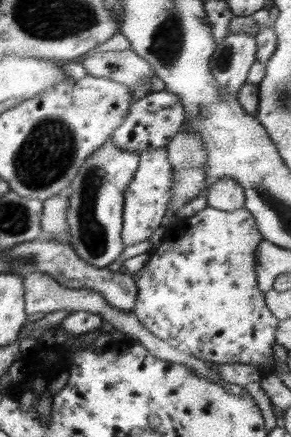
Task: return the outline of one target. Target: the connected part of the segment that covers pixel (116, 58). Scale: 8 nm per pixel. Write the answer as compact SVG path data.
M131 47L122 51L97 51L93 56L82 58L79 62L88 75L125 85L131 91L131 104L152 92L149 81L151 77L155 77L155 70Z

